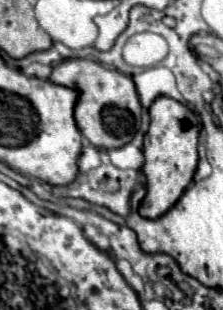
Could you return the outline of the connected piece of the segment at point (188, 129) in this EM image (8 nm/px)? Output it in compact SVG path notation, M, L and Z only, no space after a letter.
M157 97L149 107L149 115L151 115L151 125L143 143L143 153L145 153L143 173L147 177L147 195L141 201L139 213L143 217L157 219L183 195L187 185L193 181L199 161L197 143L199 143L201 123L199 123L199 115L189 105L175 101L171 97Z

